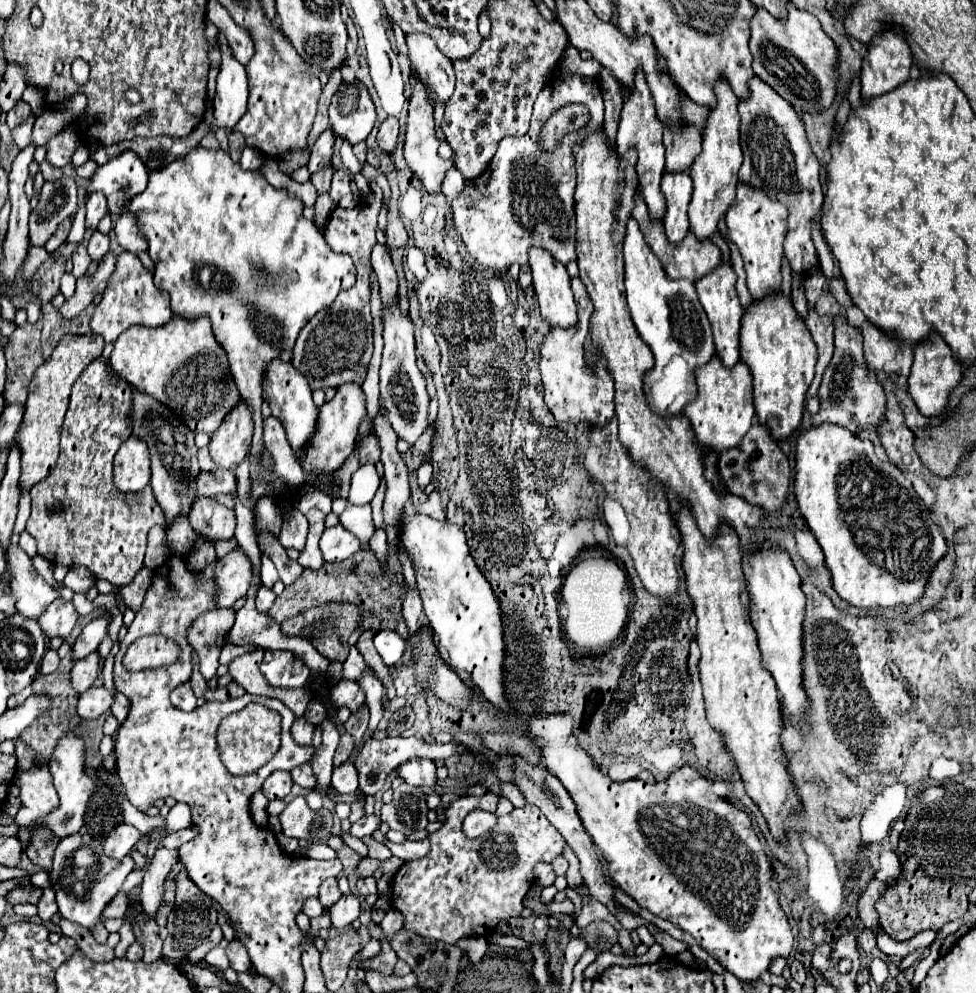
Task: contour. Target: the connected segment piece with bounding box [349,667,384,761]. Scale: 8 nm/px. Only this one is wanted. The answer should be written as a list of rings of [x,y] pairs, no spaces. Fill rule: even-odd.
[[[368,667],[368,671],[364,671],[364,675],[358,679],[358,687],[364,691],[364,695],[366,695],[366,705],[368,705],[368,709],[370,709],[370,723],[368,723],[368,729],[366,729],[366,733],[364,733],[364,739],[362,739],[362,743],[358,749],[353,750],[349,759],[355,761],[362,747],[364,747],[364,743],[366,741],[370,741],[370,737],[372,737],[372,733],[376,731],[376,727],[378,727],[378,723],[380,723],[380,719],[382,719],[382,715],[384,715],[384,705],[382,705],[382,699],[384,699],[384,685],[380,683],[380,679],[374,675],[374,671]]]

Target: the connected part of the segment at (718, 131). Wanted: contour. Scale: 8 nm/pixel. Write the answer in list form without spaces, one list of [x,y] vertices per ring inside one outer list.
[[[726,81],[716,83],[716,97],[718,107],[710,111],[706,131],[702,135],[702,153],[700,159],[692,165],[690,177],[694,181],[692,199],[688,205],[688,219],[690,219],[690,231],[696,235],[696,239],[704,241],[710,239],[714,233],[718,233],[718,223],[724,219],[726,211],[736,199],[736,187],[738,187],[738,169],[742,165],[742,149],[740,149],[740,137],[738,137],[738,101],[732,93],[730,85]]]

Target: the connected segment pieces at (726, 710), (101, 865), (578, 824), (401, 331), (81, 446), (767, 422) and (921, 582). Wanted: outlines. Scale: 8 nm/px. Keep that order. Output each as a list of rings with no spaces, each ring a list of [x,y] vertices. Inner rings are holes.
[[[680,509],[678,529],[684,545],[682,567],[686,585],[698,617],[696,643],[702,653],[700,681],[708,721],[722,735],[726,751],[740,771],[746,793],[768,821],[774,841],[786,841],[786,819],[800,815],[802,801],[780,745],[784,725],[778,689],[772,675],[760,665],[758,639],[750,623],[750,597],[742,573],[740,539],[724,525],[724,533],[720,533],[716,545],[708,545],[688,509]]]
[[[88,833],[80,835],[70,835],[70,837],[64,837],[64,841],[60,841],[60,845],[56,847],[56,853],[54,853],[54,863],[52,863],[52,887],[56,889],[56,903],[58,903],[58,913],[72,921],[72,923],[78,923],[86,929],[94,929],[96,923],[100,923],[100,917],[102,917],[102,911],[106,909],[106,905],[116,897],[116,893],[120,891],[124,879],[128,877],[128,873],[134,869],[134,859],[128,855],[124,857],[122,861],[112,861],[108,857],[104,857],[104,851],[102,851],[102,843],[96,841],[94,837],[90,837]],[[82,847],[90,847],[92,853],[94,853],[94,865],[88,867],[88,875],[84,881],[74,881],[72,879],[72,869],[76,867],[74,865],[74,853]]]
[[[518,757],[518,759],[516,759],[516,785],[518,785],[520,791],[524,793],[526,801],[532,803],[532,805],[536,805],[536,807],[546,815],[546,819],[560,831],[560,835],[566,839],[566,843],[572,847],[572,851],[574,851],[576,857],[580,859],[580,873],[582,873],[582,879],[584,879],[584,883],[588,885],[588,889],[590,889],[590,893],[594,895],[594,899],[598,899],[600,903],[604,903],[604,905],[610,909],[610,913],[614,913],[616,919],[622,923],[622,927],[628,929],[628,931],[634,931],[634,929],[640,927],[640,925],[648,925],[648,921],[644,921],[640,915],[632,915],[632,913],[626,913],[626,911],[620,911],[620,909],[614,907],[612,883],[610,883],[610,879],[606,879],[606,877],[602,875],[602,865],[600,865],[598,853],[596,853],[596,849],[594,849],[594,843],[592,843],[590,835],[586,833],[586,829],[584,829],[584,825],[582,825],[582,819],[580,819],[578,811],[576,811],[576,805],[574,805],[572,797],[568,797],[568,791],[564,789],[564,785],[560,783],[560,779],[554,777],[552,773],[548,773],[548,771],[542,771],[542,769],[536,769],[536,767],[528,765],[524,759]]]
[[[398,301],[382,307],[382,339],[384,339],[384,353],[382,353],[382,367],[380,367],[380,403],[390,413],[390,423],[400,439],[408,441],[410,445],[422,435],[428,427],[428,393],[426,381],[416,367],[416,347],[414,347],[414,323],[410,315],[406,315]]]
[[[94,359],[74,383],[60,437],[60,459],[56,469],[30,489],[32,513],[26,523],[26,531],[36,539],[38,553],[50,563],[60,563],[66,567],[84,565],[94,573],[96,579],[106,579],[120,587],[130,583],[140,571],[146,551],[146,535],[154,525],[164,527],[166,515],[150,485],[138,493],[120,493],[112,485],[112,459],[120,445],[132,435],[132,427],[128,425],[132,387],[126,385],[124,379],[112,375],[114,373],[108,369],[106,361]]]
[[[780,295],[780,297],[768,297],[768,301],[760,301],[760,305],[752,303],[750,311],[742,319],[742,331],[740,331],[740,361],[750,367],[752,379],[754,379],[754,407],[756,417],[760,425],[768,427],[774,441],[786,441],[802,421],[804,403],[806,403],[806,391],[814,379],[814,367],[816,367],[816,345],[812,345],[812,337],[802,321],[802,317],[794,311],[792,303]]]
[[[830,423],[808,429],[796,441],[794,493],[806,525],[824,551],[834,589],[844,601],[858,609],[896,609],[918,603],[924,597],[930,573],[946,557],[948,545],[934,523],[934,515],[916,495],[912,481],[890,461],[878,459],[868,439],[858,439],[848,429]]]

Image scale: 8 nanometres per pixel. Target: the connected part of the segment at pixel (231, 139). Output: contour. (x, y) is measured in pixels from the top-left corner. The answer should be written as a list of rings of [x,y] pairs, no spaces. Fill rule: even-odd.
[[[230,133],[230,135],[228,135],[228,145],[230,145],[228,153],[230,153],[232,161],[238,163],[238,161],[240,161],[240,153],[242,153],[242,149],[246,147],[242,133]]]

